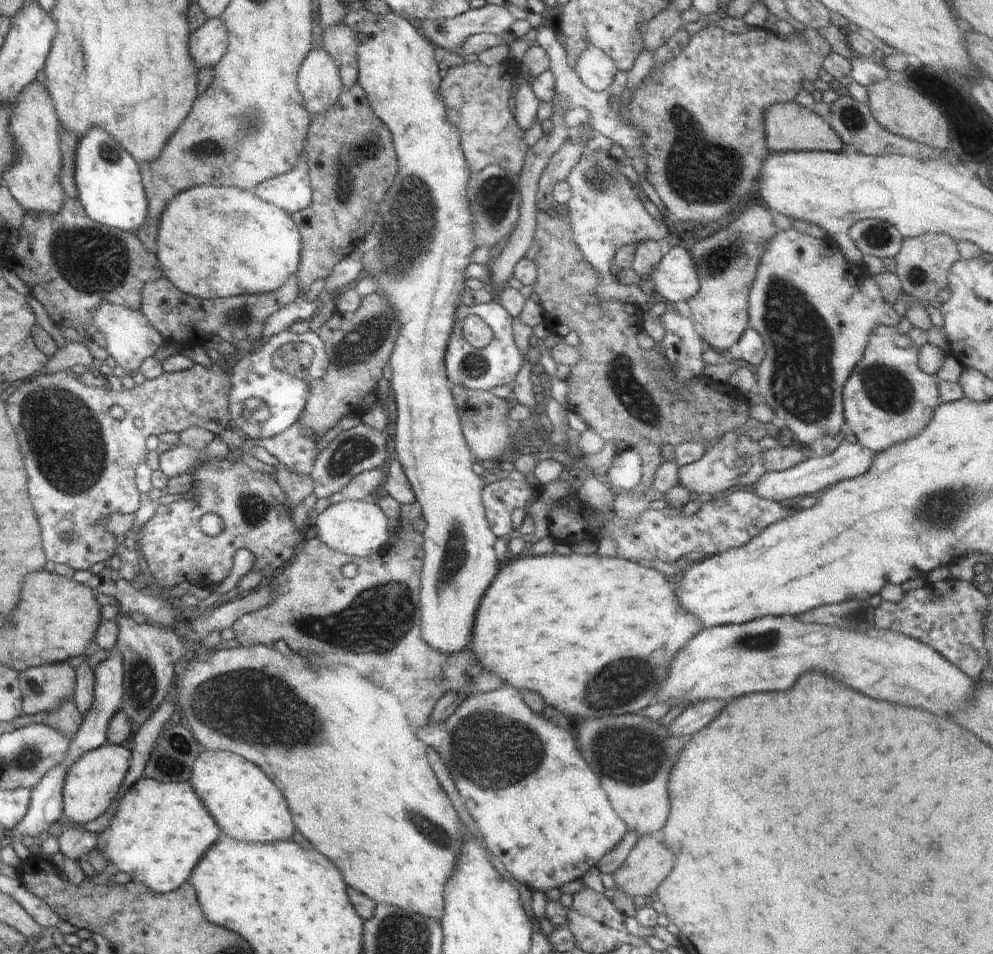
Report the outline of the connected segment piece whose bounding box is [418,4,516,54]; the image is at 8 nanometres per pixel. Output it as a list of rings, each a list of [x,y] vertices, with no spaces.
[[[484,4],[477,10],[469,9],[466,13],[456,17],[445,19],[423,19],[421,27],[418,29],[423,36],[437,49],[458,53],[470,36],[491,33],[502,35],[509,32],[510,25],[515,22],[511,14],[506,10],[506,6],[494,6],[494,4]]]

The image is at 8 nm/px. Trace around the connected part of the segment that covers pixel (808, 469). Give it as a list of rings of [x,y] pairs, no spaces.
[[[842,441],[832,454],[824,457],[810,458],[797,466],[784,471],[765,472],[752,486],[759,498],[778,503],[797,501],[802,497],[816,496],[845,479],[854,479],[865,474],[870,467],[874,453],[864,449],[860,442]]]

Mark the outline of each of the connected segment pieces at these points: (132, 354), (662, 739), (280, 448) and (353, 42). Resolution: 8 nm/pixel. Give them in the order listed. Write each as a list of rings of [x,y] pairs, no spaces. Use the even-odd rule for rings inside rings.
[[[108,302],[91,315],[92,325],[106,339],[106,351],[116,361],[126,374],[135,374],[139,371],[142,362],[152,357],[165,342],[164,338],[152,327],[152,324],[142,314],[141,310],[131,310]]]
[[[644,710],[622,716],[604,716],[594,719],[576,720],[576,734],[582,746],[582,758],[588,762],[592,772],[600,778],[600,784],[616,810],[624,820],[626,827],[635,830],[638,837],[642,835],[659,835],[670,813],[668,782],[674,766],[686,749],[686,737],[670,733],[669,726],[662,726],[659,721],[650,719]]]
[[[299,422],[290,426],[279,436],[260,439],[255,444],[267,450],[280,466],[296,470],[301,474],[311,475],[316,456],[316,444],[320,437],[308,437],[301,432]]]
[[[344,23],[324,29],[322,37],[324,41],[321,47],[333,57],[339,68],[341,84],[352,87],[359,76],[357,47],[360,33],[351,30],[350,26]]]

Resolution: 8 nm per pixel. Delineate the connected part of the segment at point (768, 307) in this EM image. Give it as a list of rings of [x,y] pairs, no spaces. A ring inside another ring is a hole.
[[[794,228],[785,232],[778,231],[775,236],[772,236],[762,252],[761,260],[758,262],[755,282],[750,286],[747,297],[747,312],[749,313],[747,329],[758,332],[764,342],[765,349],[764,361],[758,366],[757,381],[760,385],[762,401],[769,406],[775,416],[784,420],[786,428],[790,428],[794,432],[794,436],[798,438],[798,442],[802,444],[809,445],[825,435],[834,437],[840,433],[840,428],[845,423],[843,418],[843,389],[856,364],[862,360],[869,337],[878,326],[896,327],[900,323],[901,318],[894,311],[892,304],[884,302],[880,288],[871,279],[869,271],[864,263],[854,265],[848,262],[841,254],[838,246],[830,239],[813,238]]]

